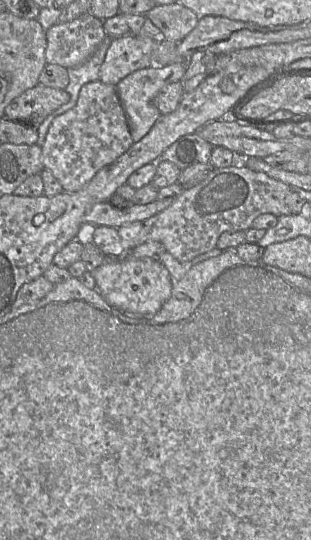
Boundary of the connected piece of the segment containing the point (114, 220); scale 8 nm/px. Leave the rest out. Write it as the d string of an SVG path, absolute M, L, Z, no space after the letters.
M174 197L156 199L145 205L132 204L124 209L117 209L109 202L94 204L85 214L85 222L93 226L110 226L119 228L125 224L148 219L168 208Z

